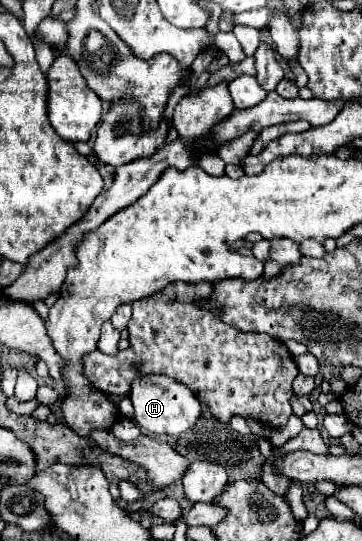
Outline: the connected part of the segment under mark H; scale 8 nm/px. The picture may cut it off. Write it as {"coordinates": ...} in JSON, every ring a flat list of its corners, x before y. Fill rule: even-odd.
{"coordinates":[[144,374,134,378,130,388,130,400,134,406,134,420,146,434,154,436,162,434,178,436,182,432,188,432,190,428,196,426,202,414,202,404,198,402,198,398,182,382,166,374]]}

